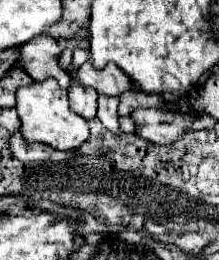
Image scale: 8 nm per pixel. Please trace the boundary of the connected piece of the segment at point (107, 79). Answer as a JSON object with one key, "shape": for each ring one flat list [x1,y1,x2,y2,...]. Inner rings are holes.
{"shape":[[91,61,83,63,79,71,69,71,71,79,79,81,81,85,93,87,97,93,103,95,121,95,123,91,129,91,133,87,133,81,129,75,119,71,117,65,109,65,105,69,95,69]]}

